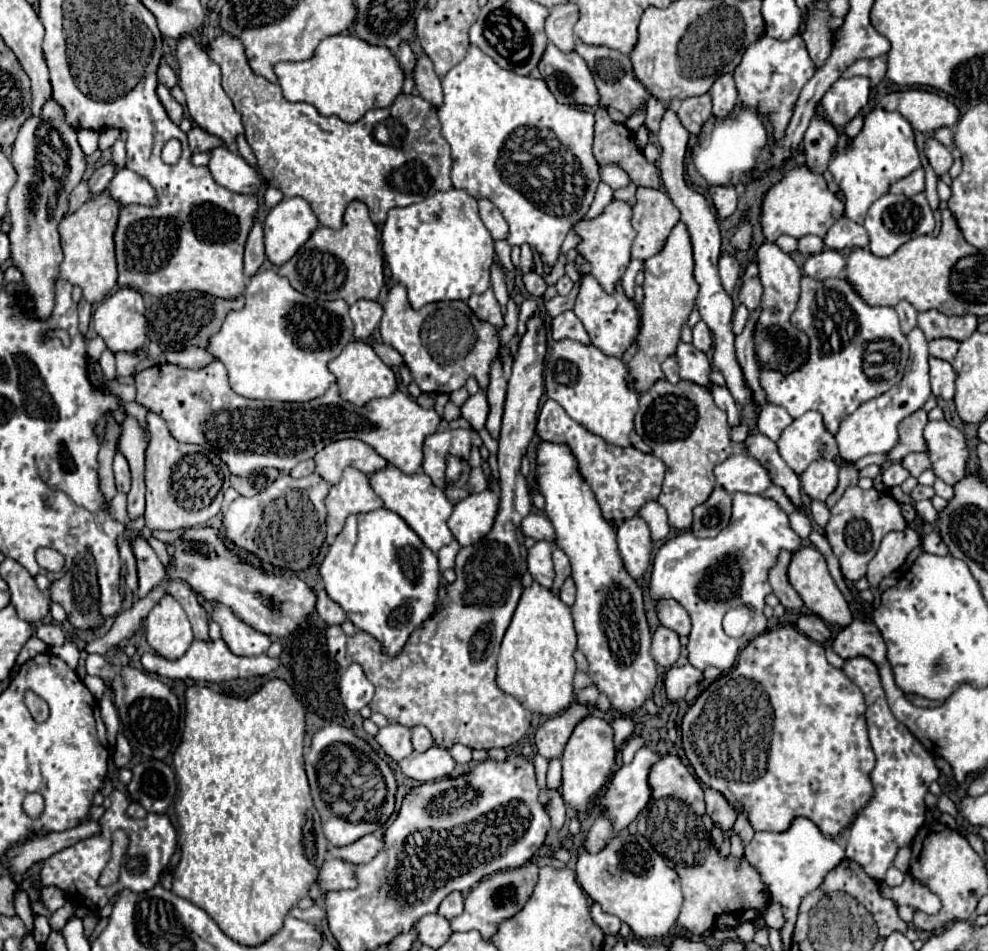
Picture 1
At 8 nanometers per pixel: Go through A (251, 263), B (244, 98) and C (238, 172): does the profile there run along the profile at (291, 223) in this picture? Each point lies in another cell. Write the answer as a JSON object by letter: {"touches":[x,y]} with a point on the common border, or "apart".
{"A":{"touches":[263,241]},"B":{"touches":[308,203]},"C":"apart"}

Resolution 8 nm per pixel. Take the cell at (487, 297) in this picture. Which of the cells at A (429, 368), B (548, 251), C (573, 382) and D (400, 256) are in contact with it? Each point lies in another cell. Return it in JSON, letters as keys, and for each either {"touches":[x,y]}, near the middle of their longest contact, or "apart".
{"A":{"touches":[480,316]},"B":"apart","C":"apart","D":{"touches":[478,294]}}

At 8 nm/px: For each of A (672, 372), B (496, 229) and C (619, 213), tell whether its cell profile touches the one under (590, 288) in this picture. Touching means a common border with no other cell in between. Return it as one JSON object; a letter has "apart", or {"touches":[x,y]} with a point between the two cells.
{"A":"apart","B":"apart","C":{"touches":[602,286]}}

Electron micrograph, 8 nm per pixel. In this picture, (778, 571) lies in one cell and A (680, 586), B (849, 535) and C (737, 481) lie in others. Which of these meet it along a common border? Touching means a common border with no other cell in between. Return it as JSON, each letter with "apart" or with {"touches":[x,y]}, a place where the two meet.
{"A":{"touches":[774,565]},"B":"apart","C":"apart"}

